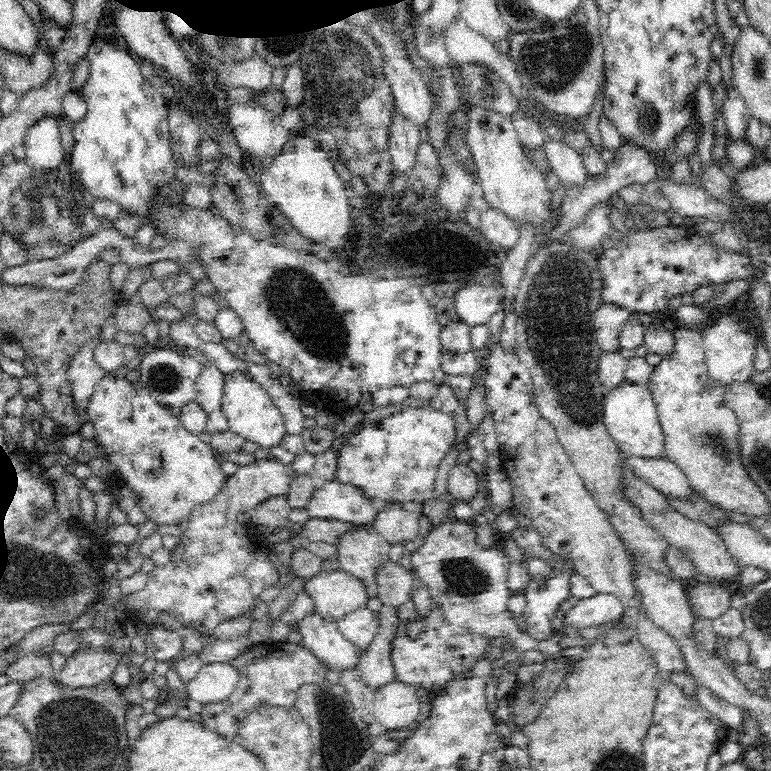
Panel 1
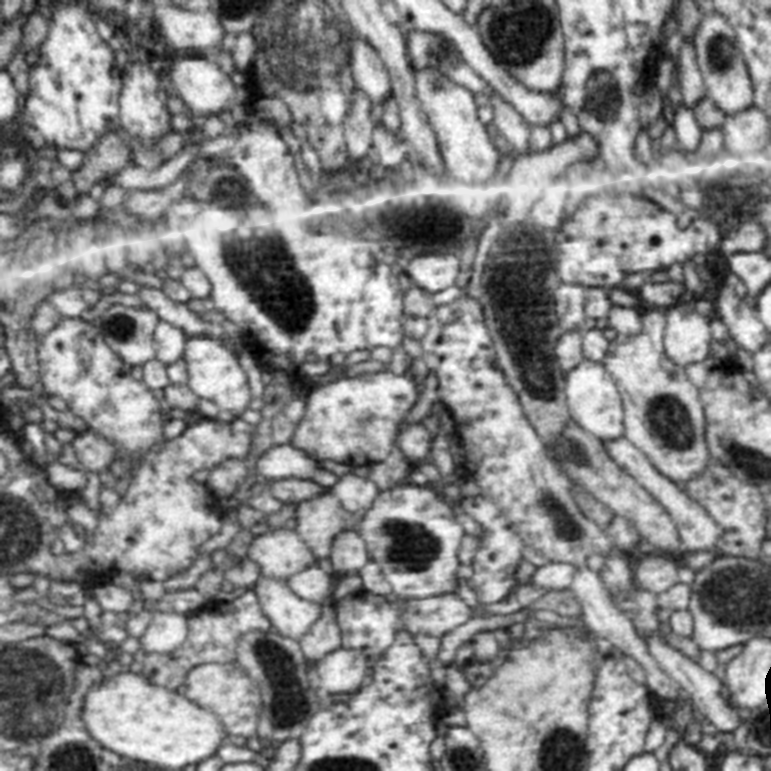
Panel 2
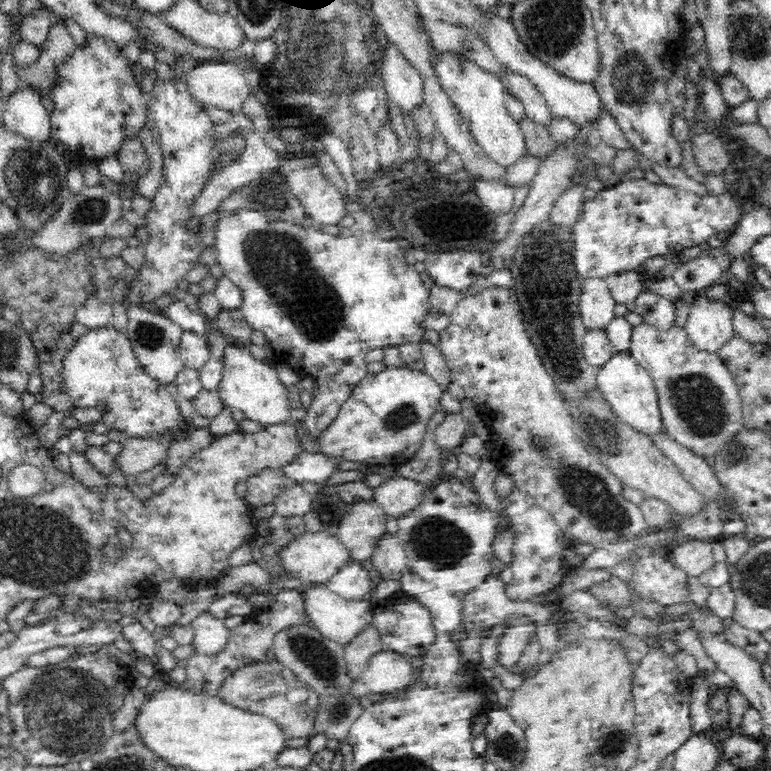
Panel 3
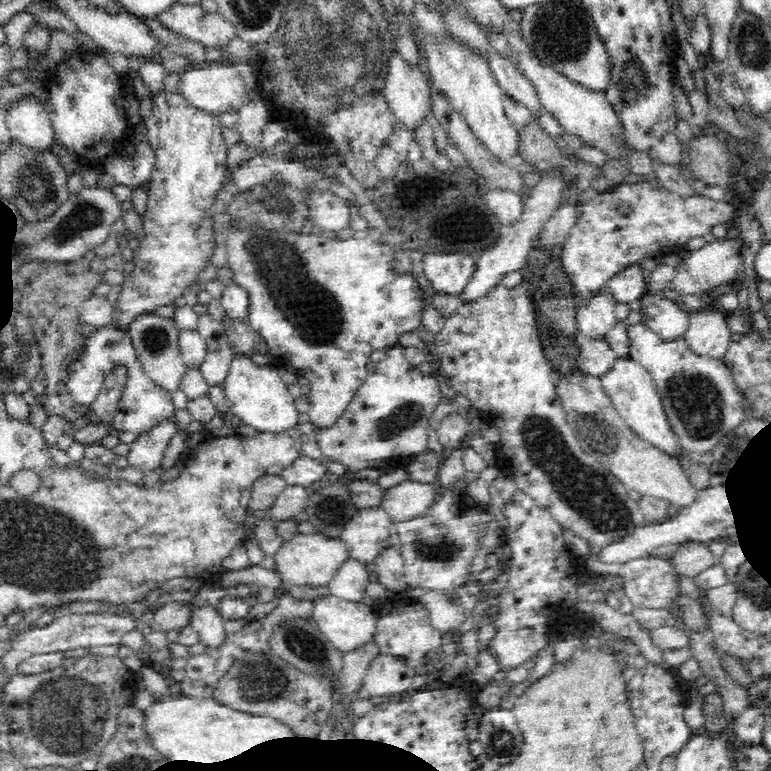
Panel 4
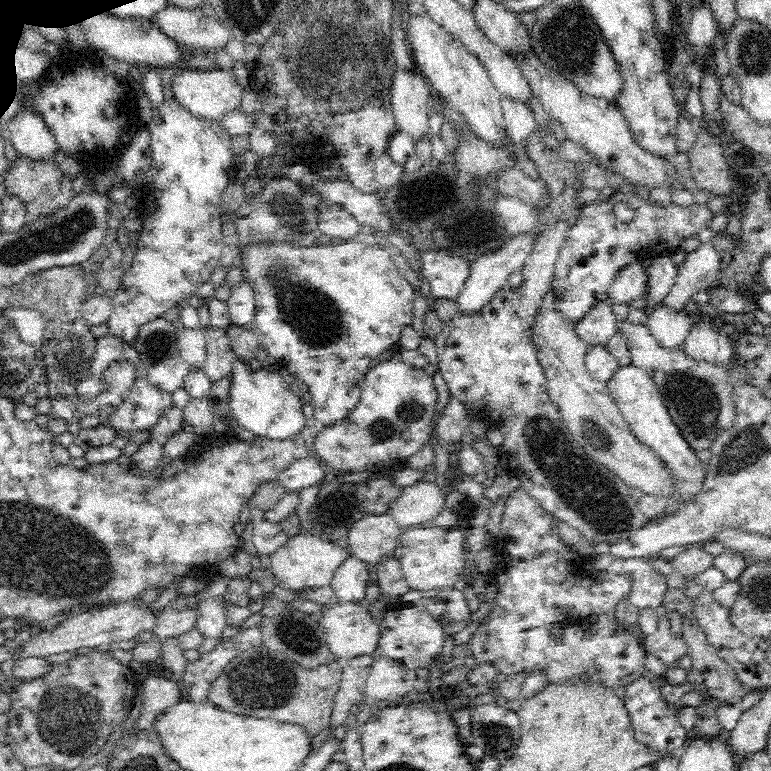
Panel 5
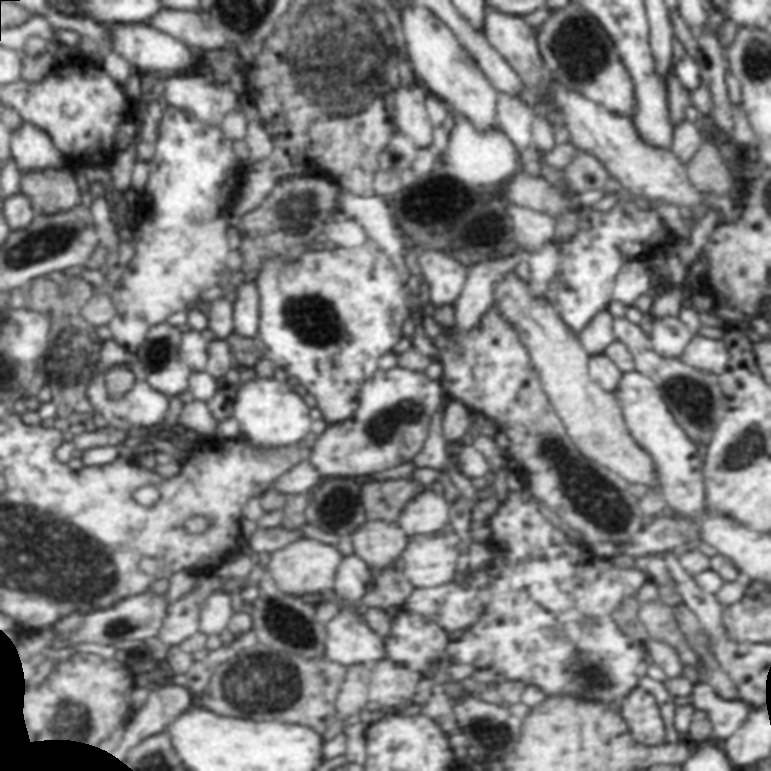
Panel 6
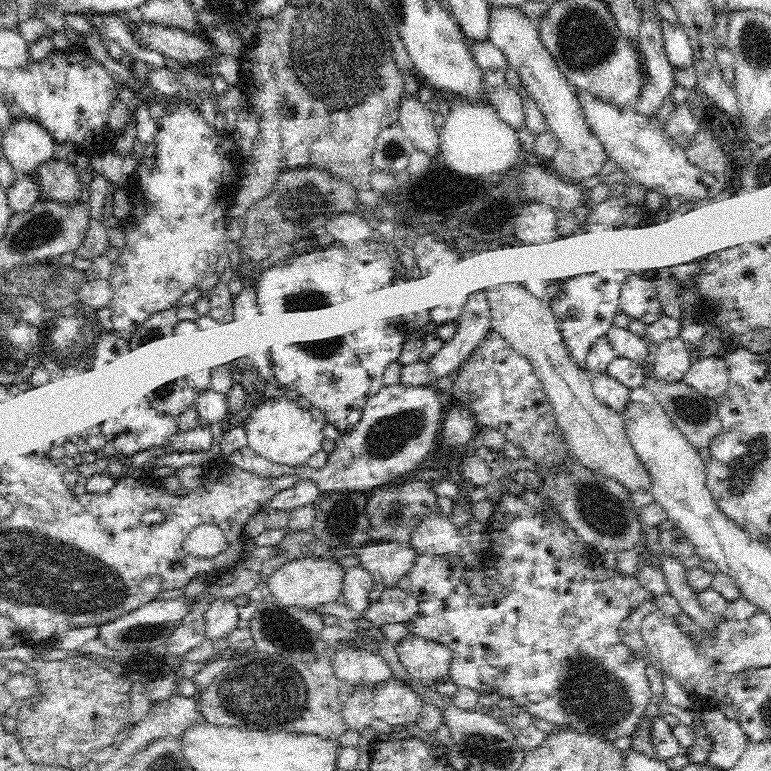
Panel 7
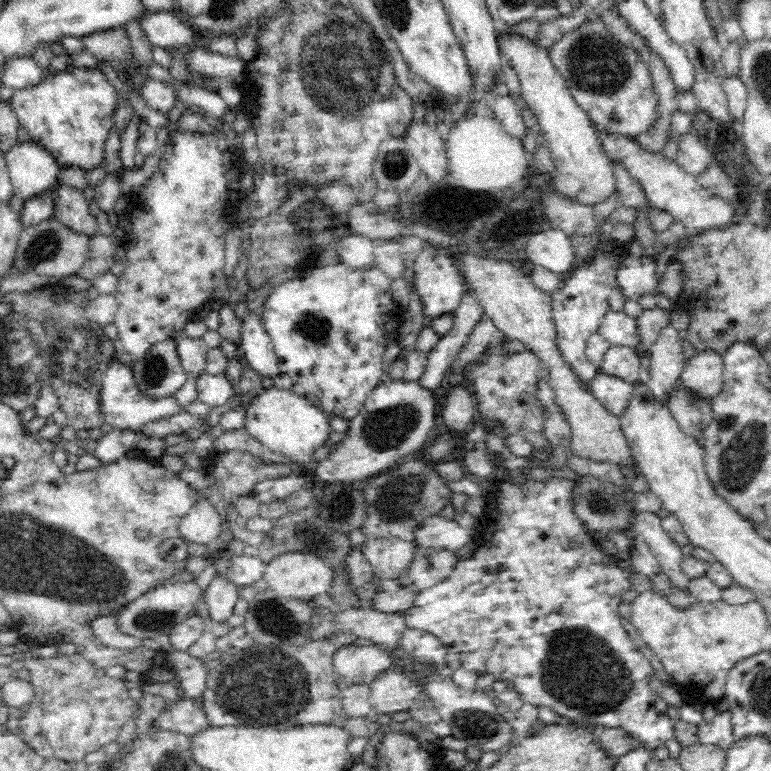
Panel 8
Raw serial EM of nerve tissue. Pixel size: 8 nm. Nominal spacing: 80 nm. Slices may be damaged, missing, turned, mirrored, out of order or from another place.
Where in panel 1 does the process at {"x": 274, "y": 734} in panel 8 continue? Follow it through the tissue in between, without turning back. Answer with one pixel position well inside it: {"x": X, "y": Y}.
{"x": 177, "y": 759}

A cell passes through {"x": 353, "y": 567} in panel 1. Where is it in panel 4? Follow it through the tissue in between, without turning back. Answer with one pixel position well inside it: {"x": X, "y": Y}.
{"x": 369, "y": 533}

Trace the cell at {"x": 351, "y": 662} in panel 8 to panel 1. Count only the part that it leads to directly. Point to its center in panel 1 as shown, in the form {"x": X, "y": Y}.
{"x": 321, "y": 635}

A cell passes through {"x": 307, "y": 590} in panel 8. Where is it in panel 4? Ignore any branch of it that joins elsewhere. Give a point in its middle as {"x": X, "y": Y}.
{"x": 306, "y": 560}

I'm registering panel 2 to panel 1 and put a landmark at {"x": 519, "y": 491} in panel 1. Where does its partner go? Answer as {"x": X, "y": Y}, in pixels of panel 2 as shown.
{"x": 473, "y": 456}

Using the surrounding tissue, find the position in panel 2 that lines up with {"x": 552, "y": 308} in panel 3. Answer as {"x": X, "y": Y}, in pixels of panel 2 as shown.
{"x": 526, "y": 320}

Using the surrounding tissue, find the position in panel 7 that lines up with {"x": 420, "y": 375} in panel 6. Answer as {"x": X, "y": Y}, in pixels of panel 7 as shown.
{"x": 423, "y": 385}

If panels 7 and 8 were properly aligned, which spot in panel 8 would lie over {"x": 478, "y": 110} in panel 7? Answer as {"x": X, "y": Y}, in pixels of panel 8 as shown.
{"x": 482, "y": 122}

